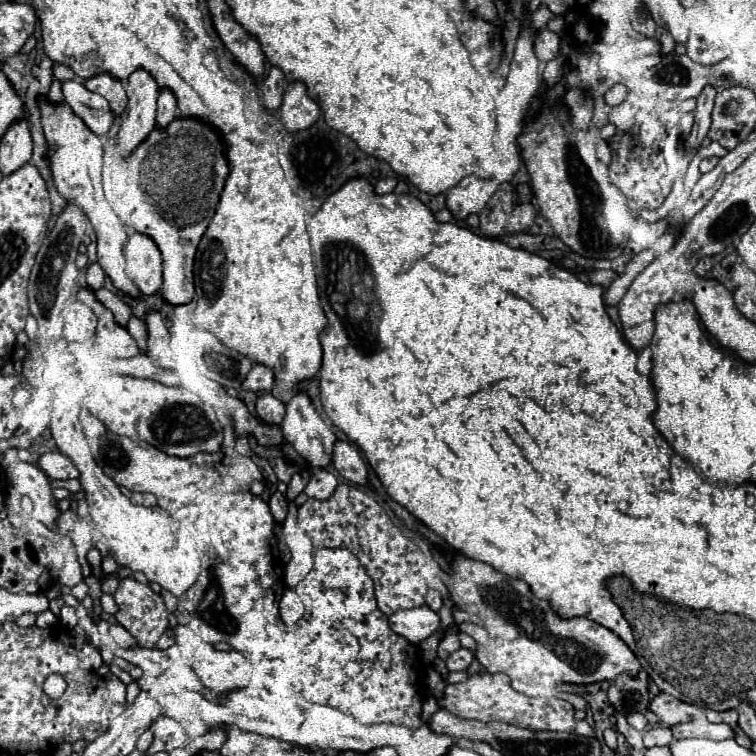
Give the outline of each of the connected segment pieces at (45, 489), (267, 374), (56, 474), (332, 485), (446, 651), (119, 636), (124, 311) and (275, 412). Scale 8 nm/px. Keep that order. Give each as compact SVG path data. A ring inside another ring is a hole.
M15 464L15 490L25 494L33 502L33 516L45 524L51 532L57 532L57 516L61 514L57 500L51 494L49 478L33 464Z
M255 364L253 370L247 374L241 388L243 390L253 390L253 392L269 392L273 384L275 384L273 368L265 366L265 364Z
M47 452L39 458L37 466L53 480L69 480L79 478L79 470L73 466L73 462L61 454L61 452Z
M317 468L317 470L313 470L313 474L311 474L311 480L309 480L307 488L305 488L305 494L307 494L309 498L327 500L329 496L333 496L335 488L337 488L337 478L335 478L335 474L331 474L331 472L325 470L325 468Z
M447 634L441 640L441 644L439 644L439 658L447 658L451 652L455 652L455 650L459 650L461 648L461 642L459 642L459 636L457 634Z
M113 624L111 630L109 630L109 634L113 636L113 640L115 640L121 648L135 648L135 646L137 646L137 640L135 640L123 626L119 626L119 624Z
M99 288L99 290L95 290L93 294L95 294L95 298L97 298L101 304L105 304L105 308L109 308L109 310L113 312L117 324L127 326L127 320L131 318L131 308L129 308L119 296L115 296L113 292L109 292L107 288Z
M271 394L261 396L257 400L255 410L257 410L257 416L271 426L279 426L283 422L283 416L285 416L285 404Z

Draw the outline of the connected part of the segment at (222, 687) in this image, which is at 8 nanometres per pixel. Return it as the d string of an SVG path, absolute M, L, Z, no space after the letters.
M211 644L203 646L203 654L195 658L193 670L215 694L233 692L233 688L247 688L253 676L253 666L243 654L235 650L219 652Z

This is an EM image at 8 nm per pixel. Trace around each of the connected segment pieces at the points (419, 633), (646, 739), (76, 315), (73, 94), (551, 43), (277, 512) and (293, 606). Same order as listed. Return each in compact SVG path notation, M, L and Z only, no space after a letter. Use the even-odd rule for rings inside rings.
M427 606L397 610L389 616L389 626L411 644L419 644L439 628L439 614L429 610Z
M665 726L665 728L651 728L645 732L643 736L643 744L645 748L655 748L655 746L669 746L673 742L673 736L671 736L671 728Z
M78 300L69 304L63 310L63 318L65 318L63 336L69 342L85 342L93 338L97 328L97 316L93 316L93 310L87 304L81 304Z
M77 78L65 80L61 88L63 88L65 104L71 106L71 110L87 124L87 128L95 132L97 136L107 134L107 130L111 128L115 120L113 112L109 110L107 100L95 92L89 92L83 86L83 82Z
M547 28L537 30L535 32L533 48L535 48L535 56L541 62L549 62L549 60L553 60L553 58L559 56L559 36L553 34L553 32L549 32Z
M275 492L275 494L271 496L271 500L269 500L269 508L271 508L273 518L275 518L279 524L283 524L283 522L285 522L285 516L287 516L287 500L285 500L279 492ZM273 498L279 498L279 500L273 502Z
M287 588L285 594L283 594L283 598L281 598L281 602L279 602L281 620L283 620L287 626L291 626L291 624L295 624L295 622L303 616L303 612L305 612L305 606L301 604L301 598L297 596L295 590Z

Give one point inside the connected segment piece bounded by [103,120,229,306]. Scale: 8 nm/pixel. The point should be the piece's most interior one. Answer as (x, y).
(168, 190)

